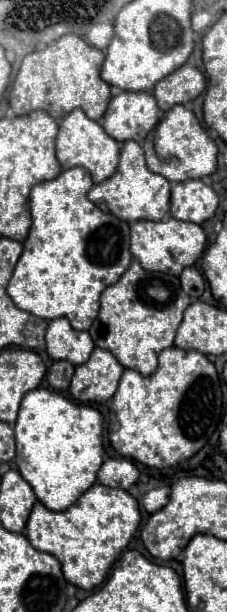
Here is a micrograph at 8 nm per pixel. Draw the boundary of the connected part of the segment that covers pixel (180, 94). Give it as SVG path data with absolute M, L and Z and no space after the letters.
M183 64L175 72L171 72L167 78L159 80L155 84L155 98L159 104L159 110L167 112L171 106L177 104L189 104L193 98L197 98L205 90L207 82L199 68L191 64Z

